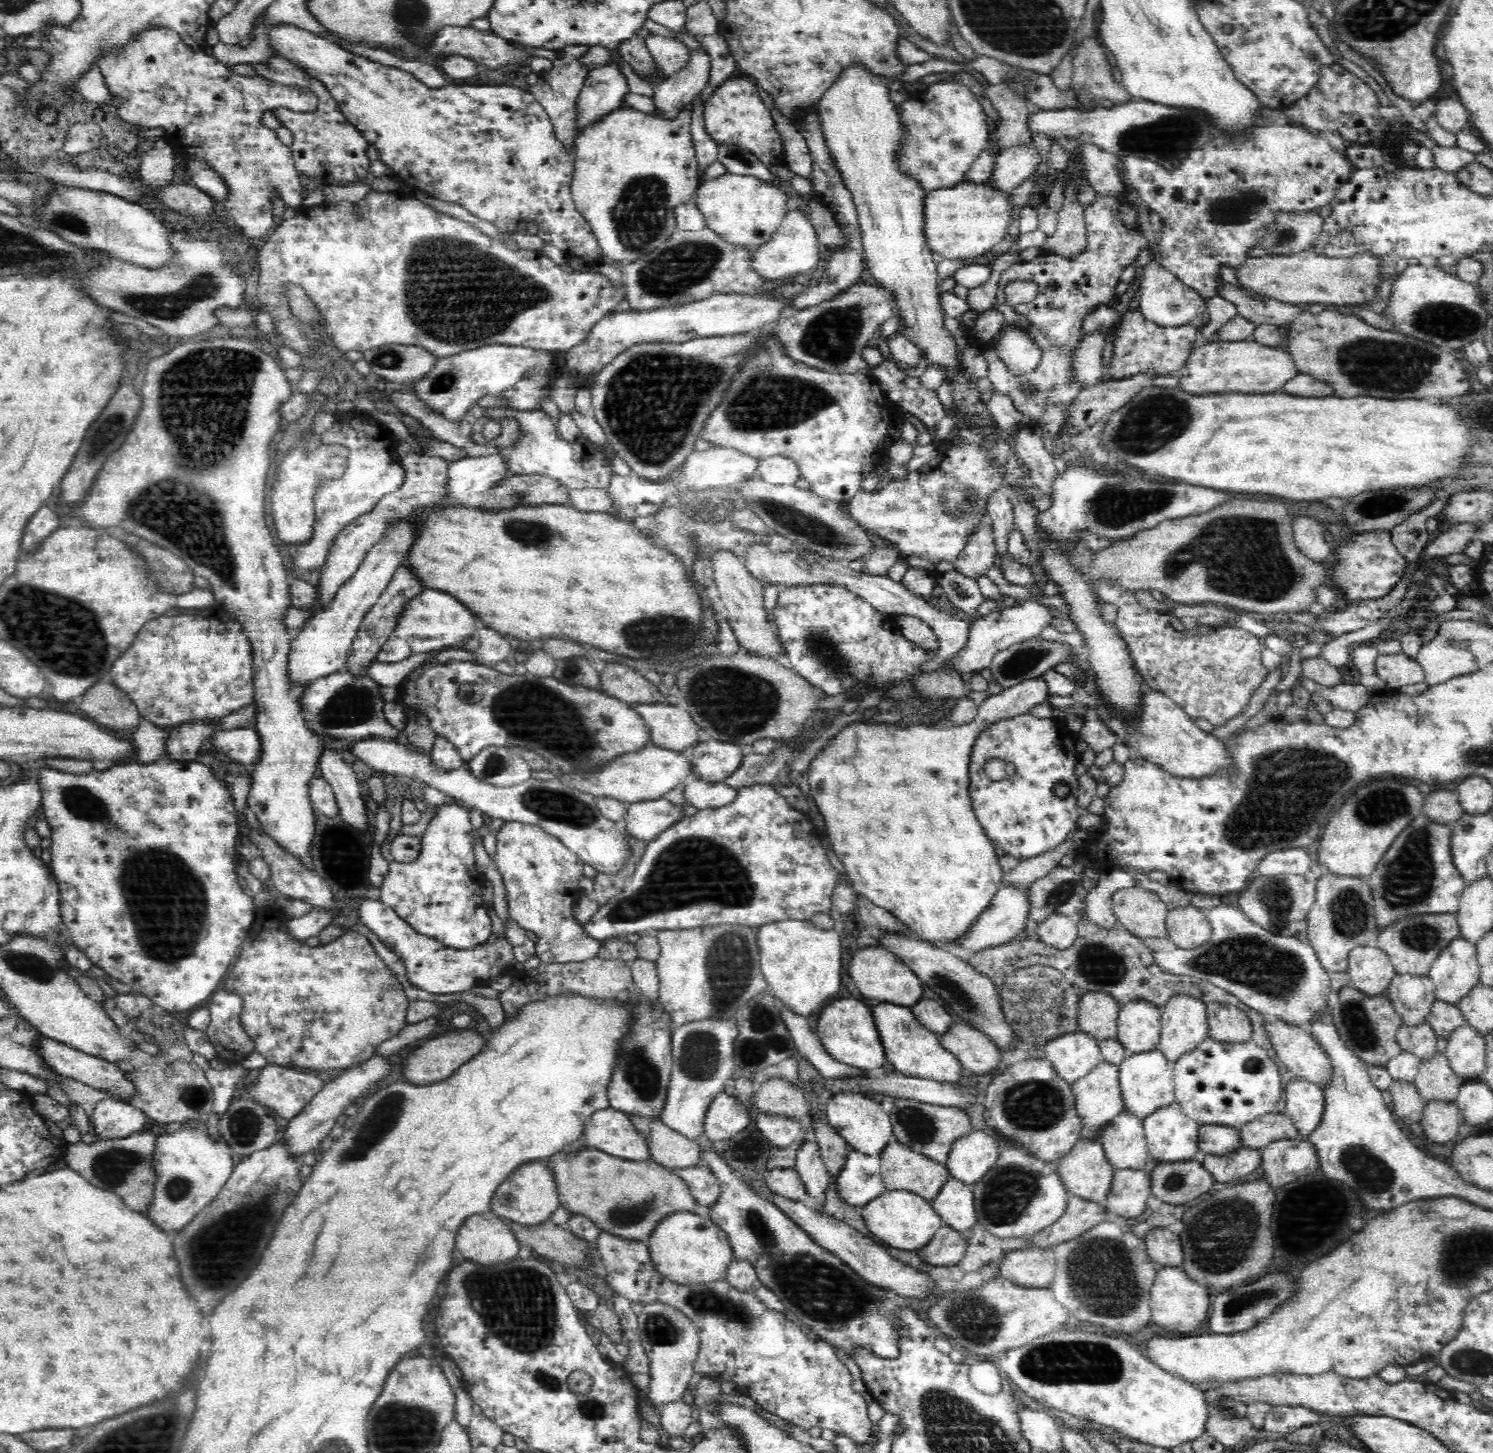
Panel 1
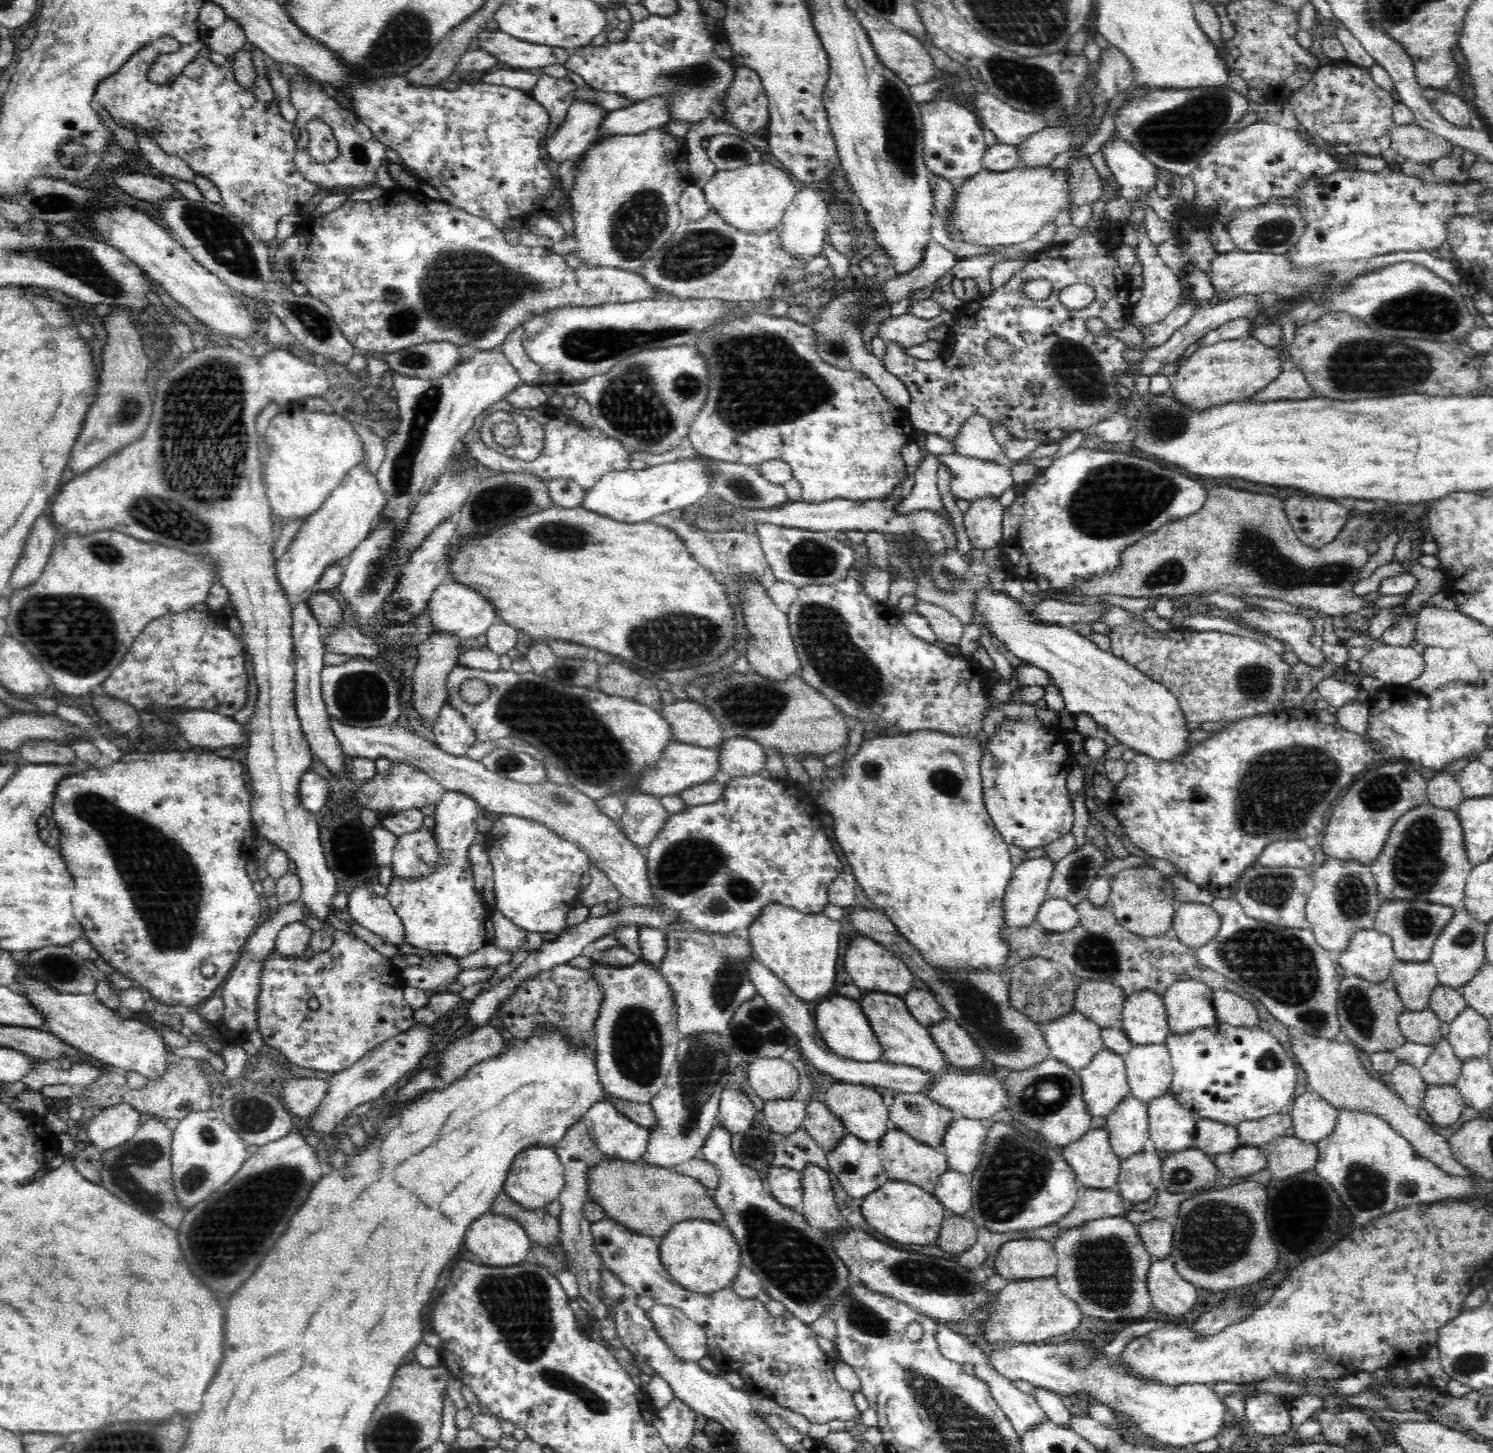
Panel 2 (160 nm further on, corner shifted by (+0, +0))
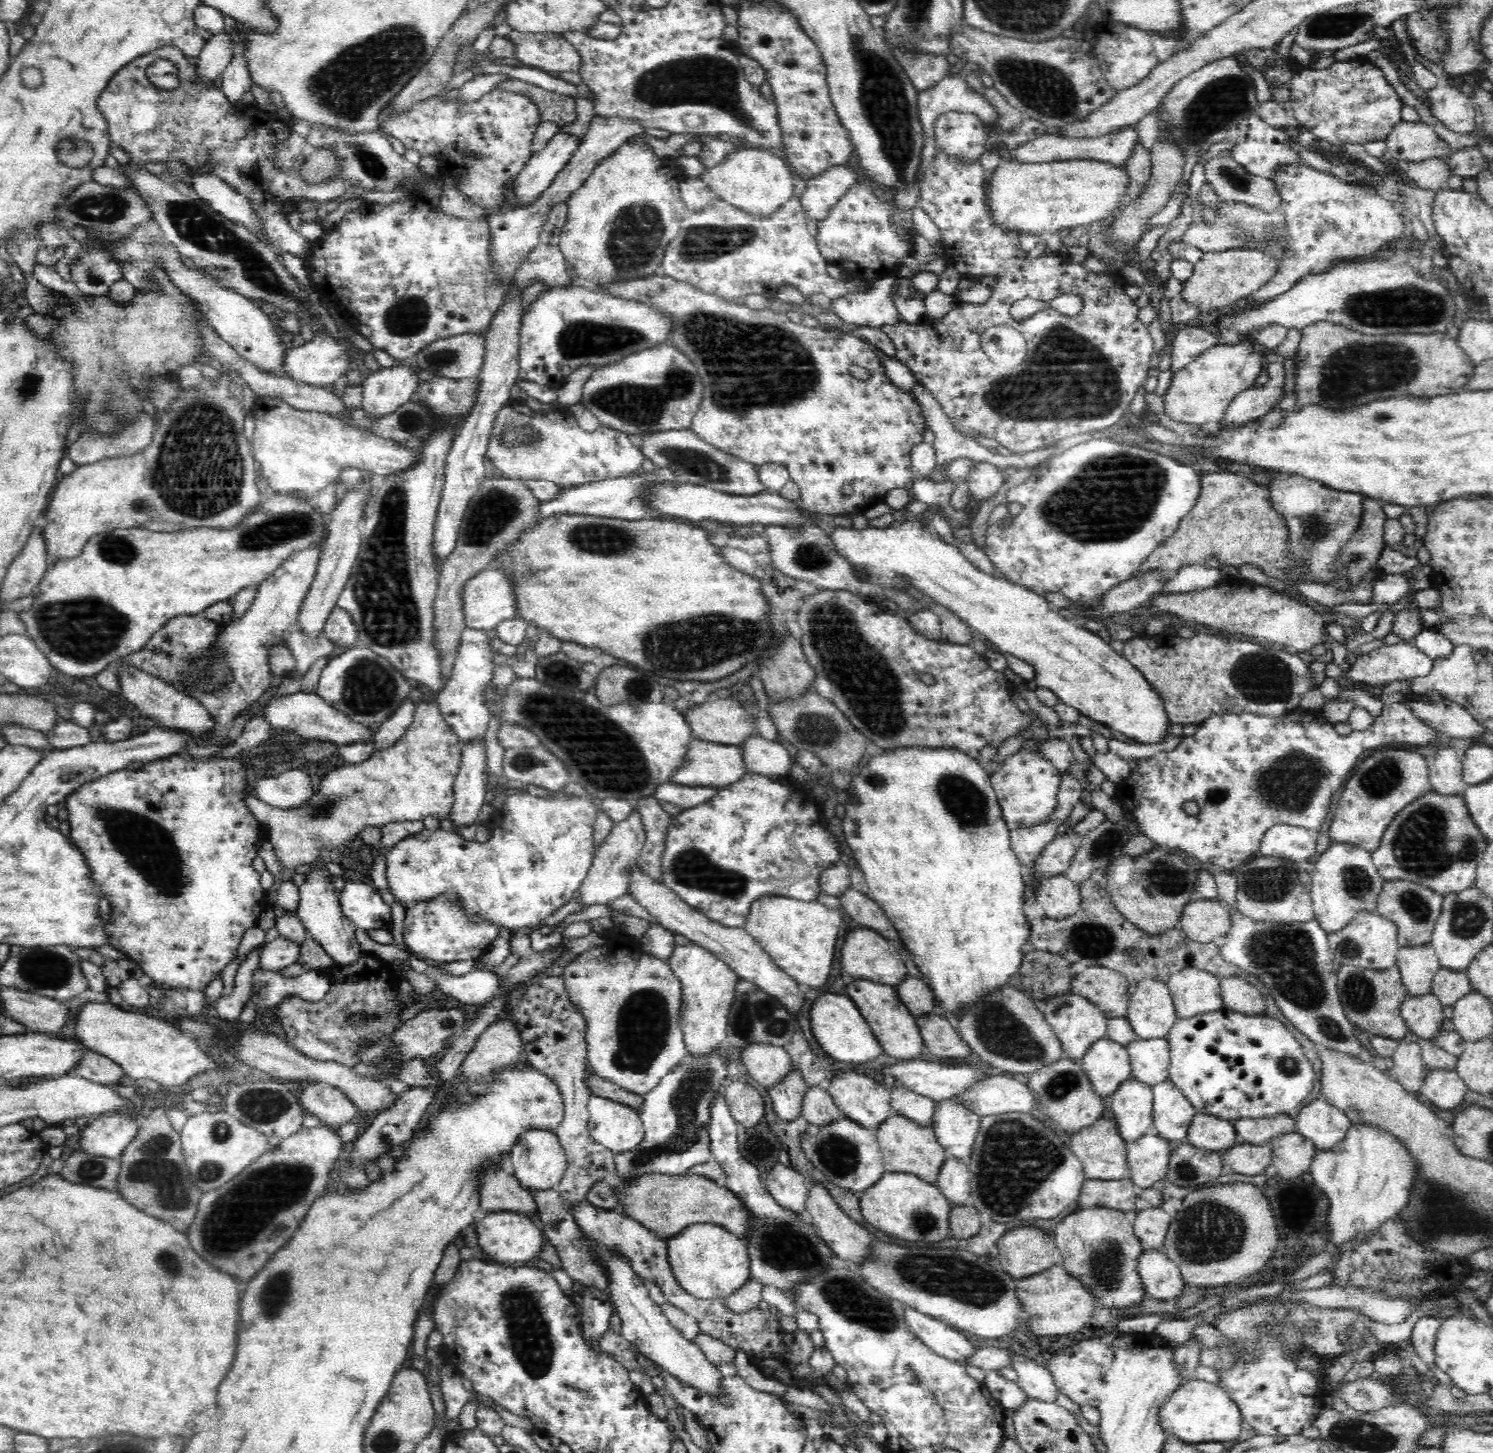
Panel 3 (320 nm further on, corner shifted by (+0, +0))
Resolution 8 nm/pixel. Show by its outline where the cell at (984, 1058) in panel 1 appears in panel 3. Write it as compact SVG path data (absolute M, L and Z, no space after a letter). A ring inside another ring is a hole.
M934 1012L916 1016L926 1052L940 1058L953 1058L966 1061L973 1058L970 1045L961 1038L953 1020L949 1020ZM970 1056L970 1058L966 1058Z

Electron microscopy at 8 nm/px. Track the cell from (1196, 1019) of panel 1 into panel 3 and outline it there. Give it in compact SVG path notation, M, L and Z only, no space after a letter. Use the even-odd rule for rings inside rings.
M1186 967L1170 975L1167 982L1178 1019L1217 1011L1223 1007L1219 980L1214 974Z

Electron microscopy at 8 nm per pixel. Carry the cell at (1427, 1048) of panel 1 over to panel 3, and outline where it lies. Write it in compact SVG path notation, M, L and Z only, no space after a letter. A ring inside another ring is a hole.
M1431 992L1420 998L1406 997L1400 1015L1410 1034L1421 1040L1435 1038L1443 1030L1444 1006Z

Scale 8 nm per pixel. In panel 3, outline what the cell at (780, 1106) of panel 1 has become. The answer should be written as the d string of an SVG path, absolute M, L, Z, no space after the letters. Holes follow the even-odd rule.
M752 1043L742 1049L741 1068L767 1090L780 1084L792 1072L792 1060L784 1047Z

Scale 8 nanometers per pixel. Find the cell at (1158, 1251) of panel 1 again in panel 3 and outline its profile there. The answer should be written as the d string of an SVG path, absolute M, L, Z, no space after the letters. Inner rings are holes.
M1141 1205L1131 1216L1134 1234L1140 1239L1143 1250L1162 1250L1172 1218L1160 1207Z

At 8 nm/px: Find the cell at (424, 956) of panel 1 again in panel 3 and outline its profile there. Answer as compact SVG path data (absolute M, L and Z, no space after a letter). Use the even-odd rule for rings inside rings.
M347 881L337 892L343 913L354 926L364 930L392 928L392 909L372 884Z

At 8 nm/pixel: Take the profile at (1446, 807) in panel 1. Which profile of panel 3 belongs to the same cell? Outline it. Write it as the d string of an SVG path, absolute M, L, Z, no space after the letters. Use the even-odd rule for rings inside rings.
M1442 744L1433 754L1434 762L1429 766L1432 790L1442 795L1462 795L1469 784L1463 781L1462 758L1458 749Z

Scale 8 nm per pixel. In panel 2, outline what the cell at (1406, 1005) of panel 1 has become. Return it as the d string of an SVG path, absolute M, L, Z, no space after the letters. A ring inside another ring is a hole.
M1396 959L1391 967L1391 982L1394 982L1398 998L1408 1011L1424 1011L1438 984L1436 967L1430 959L1424 963L1408 963Z

